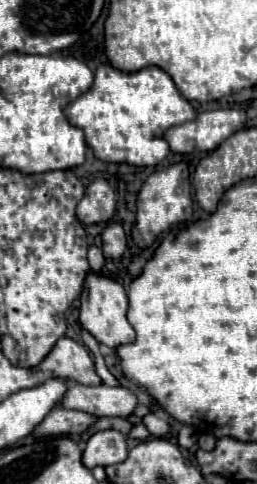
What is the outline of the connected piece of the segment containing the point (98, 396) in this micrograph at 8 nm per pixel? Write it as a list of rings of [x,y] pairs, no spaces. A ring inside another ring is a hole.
[[[105,384],[99,386],[71,386],[61,400],[63,408],[83,410],[95,416],[121,416],[127,418],[137,408],[137,396],[123,386],[111,388]]]

